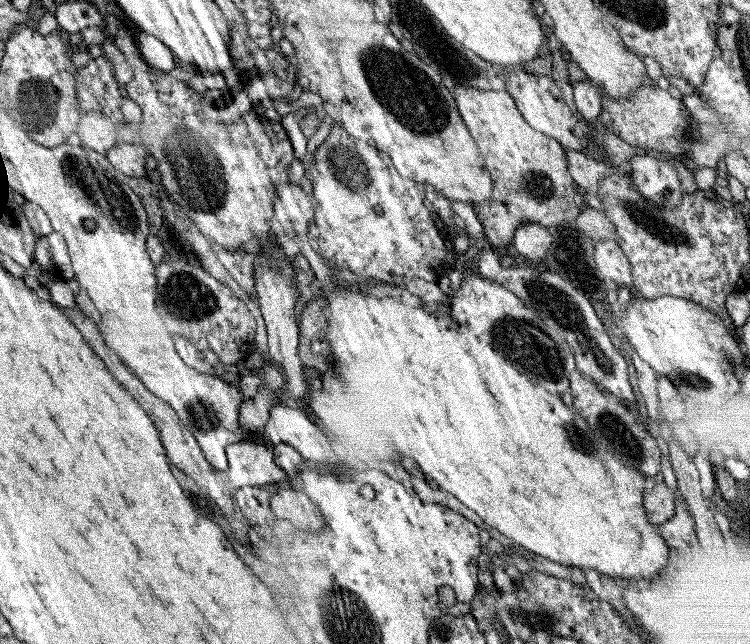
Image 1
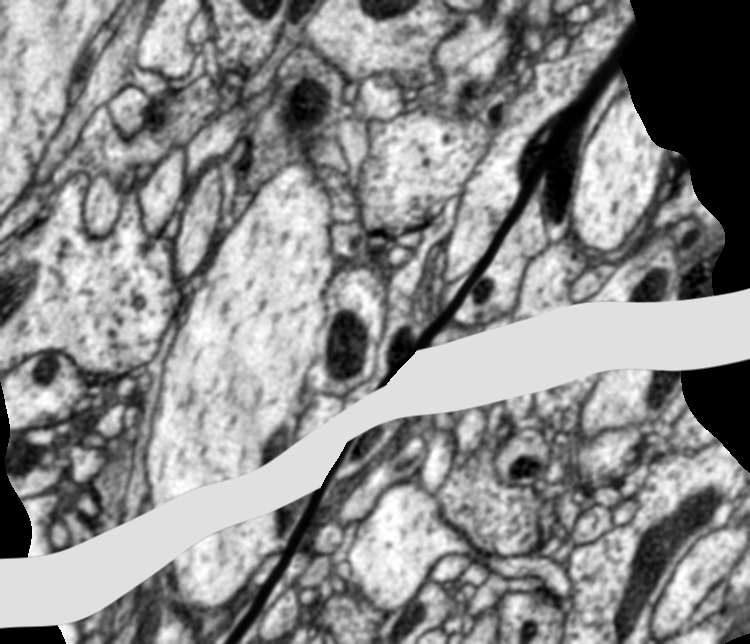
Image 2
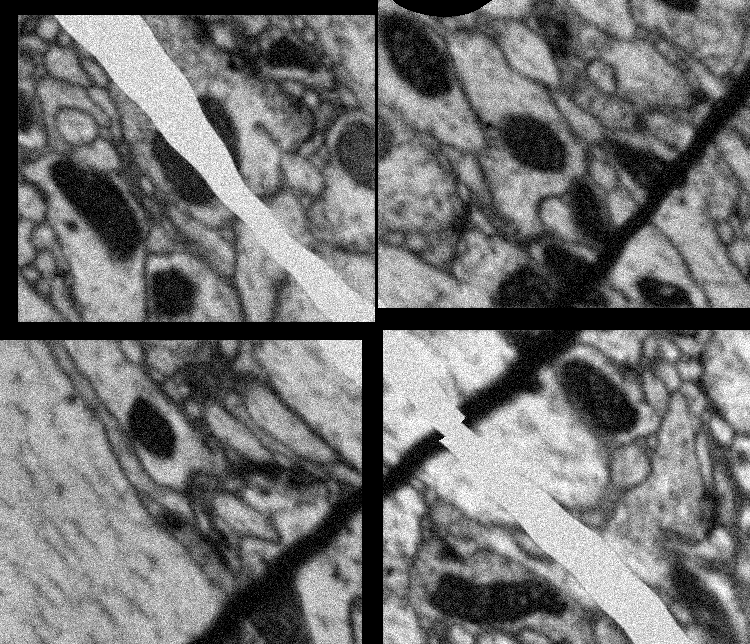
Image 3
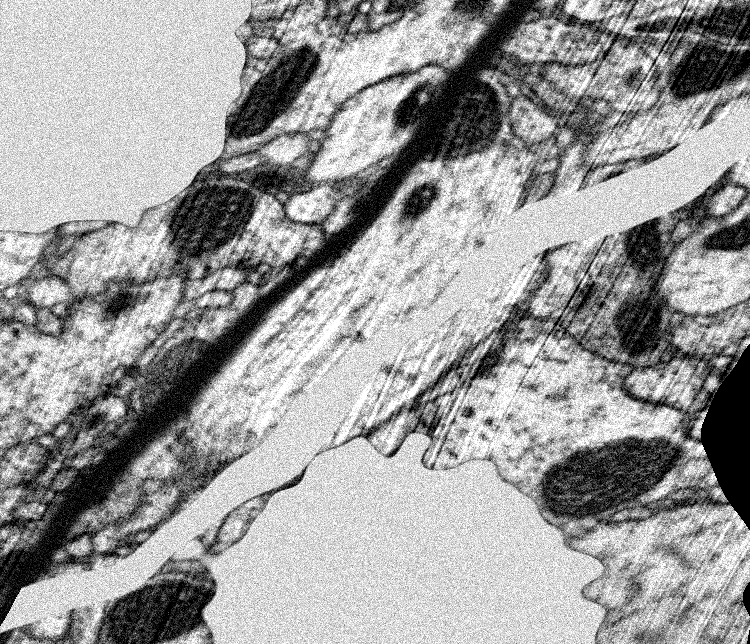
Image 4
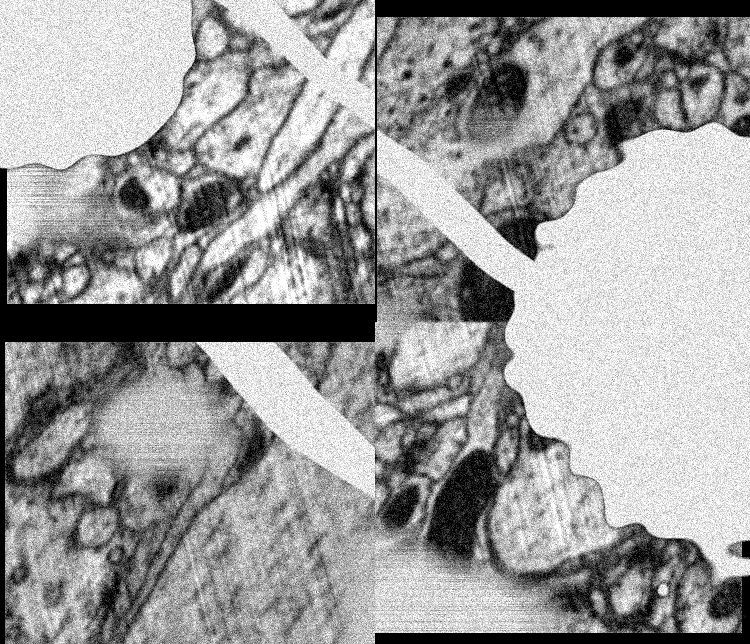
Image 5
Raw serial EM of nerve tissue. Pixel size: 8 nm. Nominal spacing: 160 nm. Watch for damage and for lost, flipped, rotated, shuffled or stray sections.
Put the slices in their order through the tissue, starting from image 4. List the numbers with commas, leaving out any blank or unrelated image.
4, 3, 1, 2, 5

